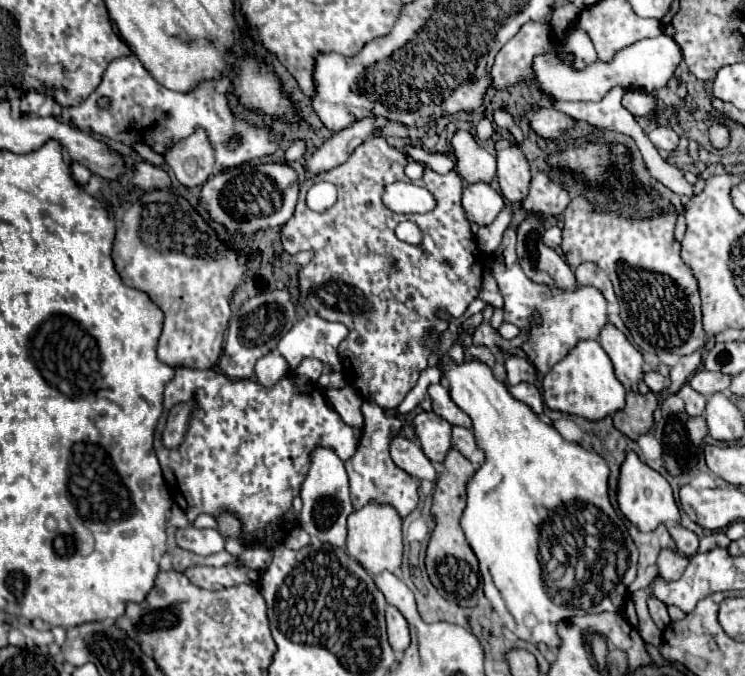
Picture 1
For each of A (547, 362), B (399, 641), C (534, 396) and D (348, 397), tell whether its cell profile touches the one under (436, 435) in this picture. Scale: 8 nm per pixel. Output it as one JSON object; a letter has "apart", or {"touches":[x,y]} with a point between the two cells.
{"A":"apart","B":"apart","C":"apart","D":"apart"}

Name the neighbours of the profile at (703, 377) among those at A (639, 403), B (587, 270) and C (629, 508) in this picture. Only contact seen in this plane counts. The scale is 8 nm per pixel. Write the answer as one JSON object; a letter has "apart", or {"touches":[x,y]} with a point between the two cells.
{"A":"apart","B":"apart","C":"apart"}

